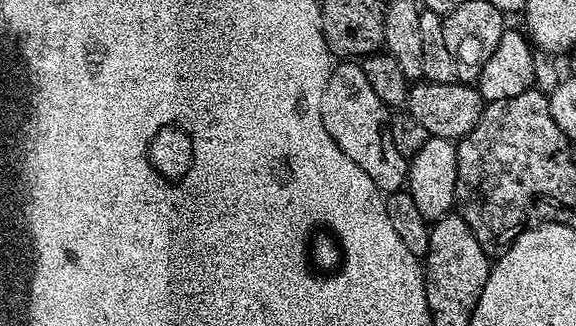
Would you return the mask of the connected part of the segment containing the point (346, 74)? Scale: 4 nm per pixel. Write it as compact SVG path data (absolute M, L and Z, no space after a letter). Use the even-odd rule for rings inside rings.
M342 60L331 69L322 101L322 123L324 128L328 128L335 147L360 164L379 190L398 192L406 186L408 160L396 152L396 144L392 144L388 108L380 96L372 92L372 84L368 84L368 76L364 76L357 61Z

